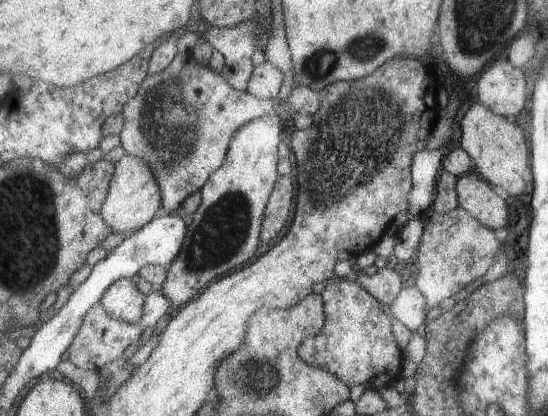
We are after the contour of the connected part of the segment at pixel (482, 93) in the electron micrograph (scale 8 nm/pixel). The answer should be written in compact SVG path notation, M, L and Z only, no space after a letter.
M496 60L477 81L478 102L488 106L496 115L517 117L527 109L531 92L524 70L509 60Z

